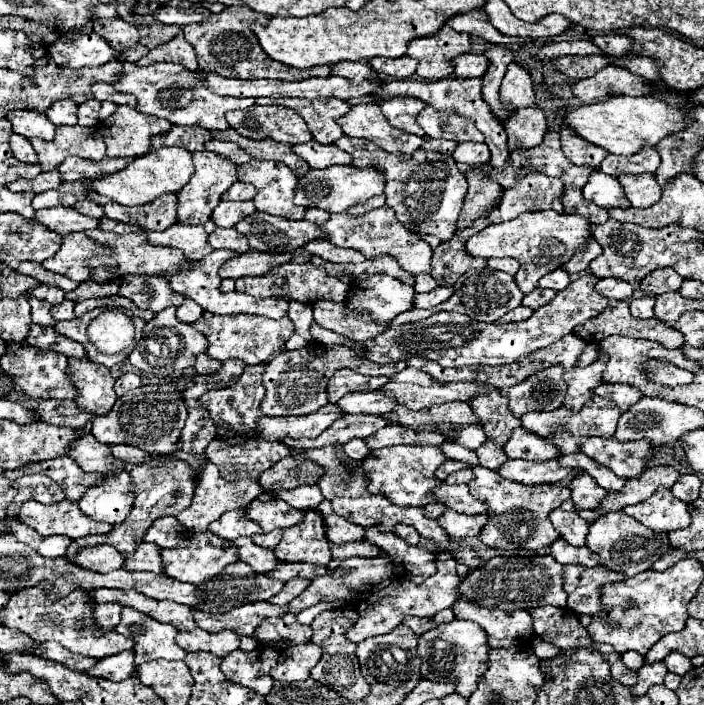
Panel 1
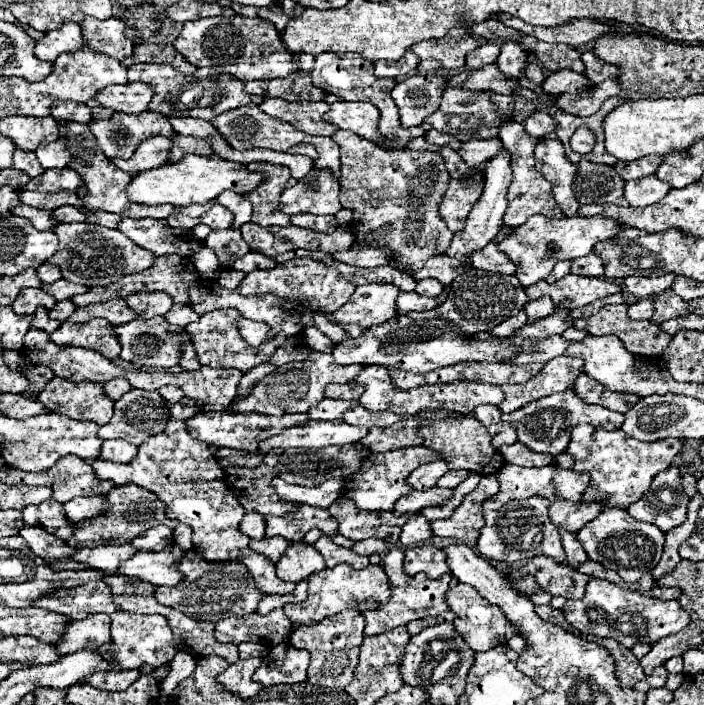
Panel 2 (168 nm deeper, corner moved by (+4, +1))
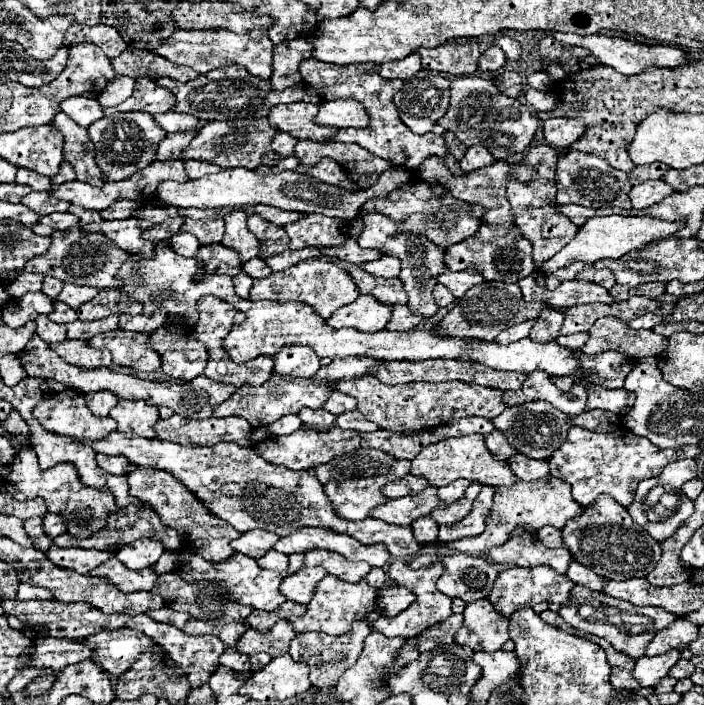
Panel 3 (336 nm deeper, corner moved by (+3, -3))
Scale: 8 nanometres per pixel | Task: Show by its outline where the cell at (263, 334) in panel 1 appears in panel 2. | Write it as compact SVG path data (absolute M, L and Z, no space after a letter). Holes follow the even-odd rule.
M214 309L214 311L208 311L208 313L200 315L200 319L196 323L190 323L190 325L184 327L188 331L194 347L196 347L196 353L198 353L198 359L200 359L202 365L220 367L220 369L230 369L232 367L232 369L238 369L238 371L246 373L252 367L258 367L260 363L266 363L274 355L274 351L286 341L284 337L276 337L276 339L264 341L258 347L248 345L238 333L238 327L236 327L238 317L240 317L240 313L236 309Z

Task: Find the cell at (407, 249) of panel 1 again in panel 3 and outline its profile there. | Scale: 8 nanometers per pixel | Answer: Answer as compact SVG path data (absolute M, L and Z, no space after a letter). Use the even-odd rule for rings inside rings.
M447 269L445 273L441 273L441 275L437 277L437 281L443 283L443 285L459 299L461 295L465 295L465 291L467 291L469 287L481 283L483 277L481 277L477 271L467 271L467 269L465 269L465 271L451 271L451 269Z

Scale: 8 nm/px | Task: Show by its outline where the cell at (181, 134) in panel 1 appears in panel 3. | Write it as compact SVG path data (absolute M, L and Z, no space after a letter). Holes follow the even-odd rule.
M185 159L185 171L187 171L187 177L189 179L197 179L197 177L203 177L203 175L209 175L209 173L217 173L221 171L219 165L213 165L213 163L207 163L207 161L195 161L195 159Z

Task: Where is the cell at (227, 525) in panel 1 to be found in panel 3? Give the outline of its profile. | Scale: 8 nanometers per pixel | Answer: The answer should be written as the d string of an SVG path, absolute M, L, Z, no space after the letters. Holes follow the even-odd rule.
M247 531L239 539L235 539L231 543L231 547L239 553L253 557L253 559L259 559L261 555L265 555L273 547L273 543L277 543L277 539L279 537L269 531Z

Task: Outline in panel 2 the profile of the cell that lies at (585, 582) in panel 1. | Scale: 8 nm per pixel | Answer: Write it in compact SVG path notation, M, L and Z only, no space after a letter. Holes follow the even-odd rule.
M534 557L524 567L514 569L508 573L510 579L522 579L524 575L532 575L542 591L550 595L560 595L564 599L580 599L586 591L586 583L590 581L588 575L556 563L548 557Z

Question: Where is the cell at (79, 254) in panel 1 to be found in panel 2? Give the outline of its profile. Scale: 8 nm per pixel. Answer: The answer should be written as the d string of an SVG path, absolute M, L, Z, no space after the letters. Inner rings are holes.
M42 263L36 271L38 271L38 277L40 277L42 283L54 283L54 281L60 279L60 269L52 267L48 263Z

